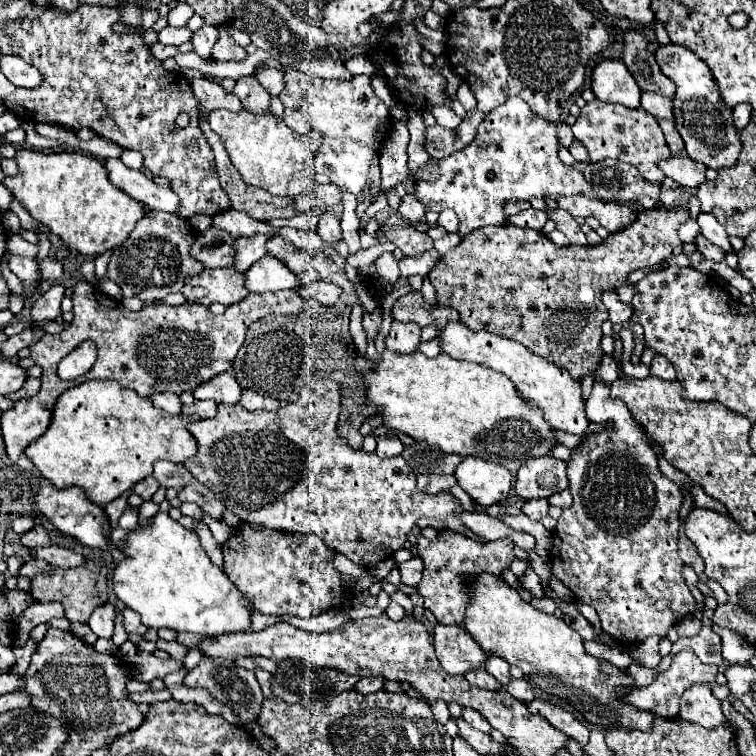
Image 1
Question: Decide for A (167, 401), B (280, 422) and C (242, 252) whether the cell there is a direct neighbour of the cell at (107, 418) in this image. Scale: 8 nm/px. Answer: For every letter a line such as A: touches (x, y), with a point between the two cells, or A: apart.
A: touches (162, 409)
B: touches (193, 437)
C: apart

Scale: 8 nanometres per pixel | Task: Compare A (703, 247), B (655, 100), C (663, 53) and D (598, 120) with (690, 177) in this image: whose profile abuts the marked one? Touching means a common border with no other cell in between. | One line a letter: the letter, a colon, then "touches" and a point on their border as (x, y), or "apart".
A: apart
B: apart
C: touches (698, 161)
D: touches (659, 166)

